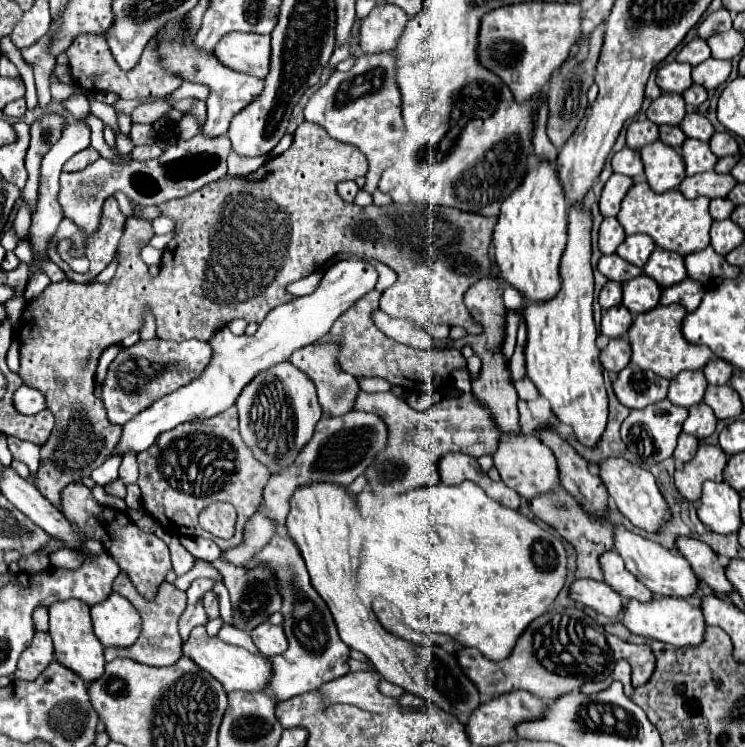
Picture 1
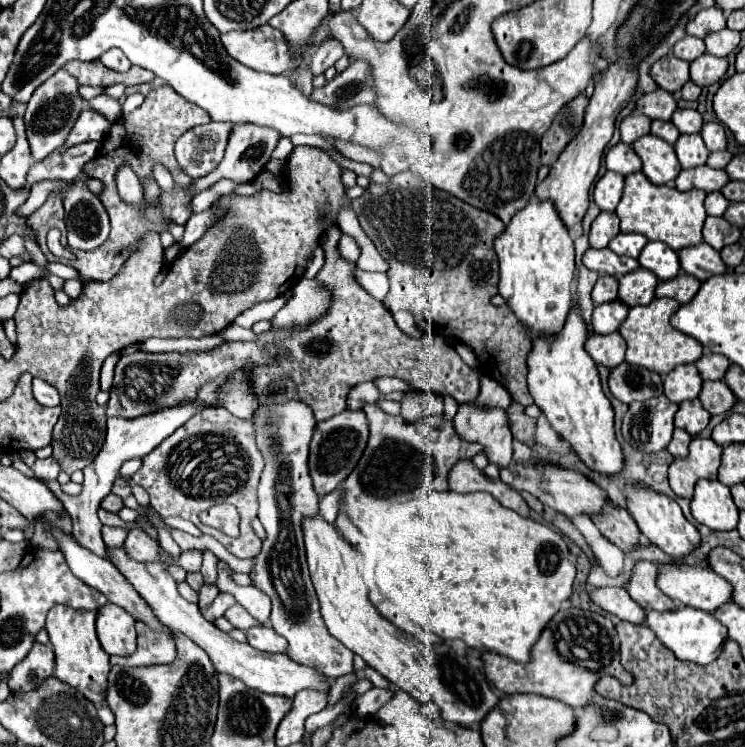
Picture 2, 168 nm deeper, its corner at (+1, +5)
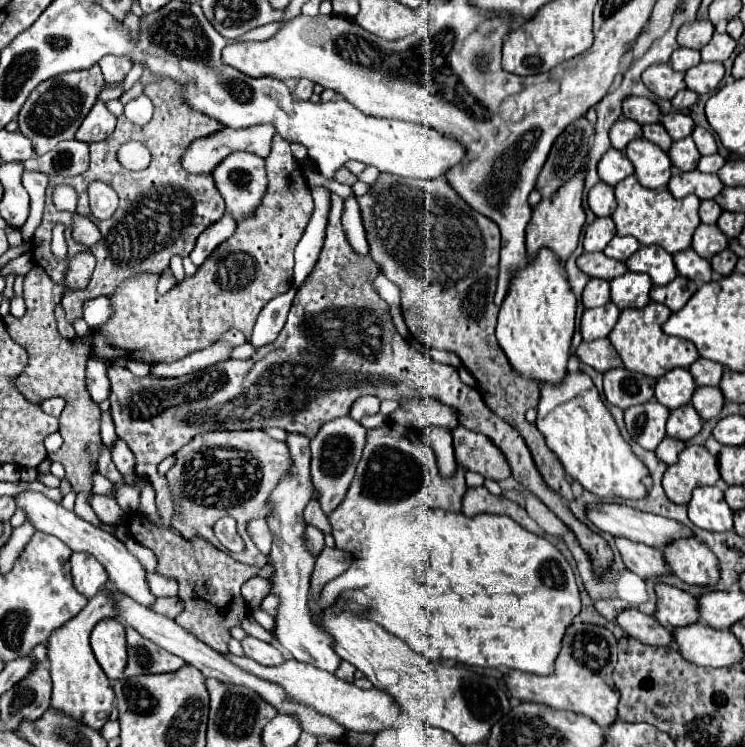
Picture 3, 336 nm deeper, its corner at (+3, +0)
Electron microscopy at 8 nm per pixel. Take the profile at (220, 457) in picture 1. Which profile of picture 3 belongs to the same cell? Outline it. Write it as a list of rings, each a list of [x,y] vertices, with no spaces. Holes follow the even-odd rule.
[[[215,431],[215,433],[203,433],[195,437],[191,443],[187,443],[177,455],[177,465],[167,473],[167,481],[173,493],[175,501],[175,517],[173,517],[173,527],[181,533],[185,541],[191,541],[193,537],[203,537],[217,549],[223,549],[219,545],[219,539],[213,535],[213,525],[217,519],[229,515],[237,521],[239,525],[239,535],[245,541],[245,551],[241,553],[229,553],[235,561],[241,561],[245,565],[255,565],[263,567],[267,563],[267,557],[255,547],[247,533],[247,523],[257,517],[269,517],[271,515],[271,501],[269,495],[271,491],[279,485],[279,481],[289,473],[291,469],[291,455],[285,443],[271,439],[263,431]]]

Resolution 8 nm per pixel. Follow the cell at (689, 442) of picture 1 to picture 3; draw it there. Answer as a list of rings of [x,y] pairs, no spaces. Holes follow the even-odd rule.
[[[665,437],[657,449],[655,449],[655,455],[659,461],[663,461],[665,465],[673,465],[677,461],[677,455],[685,449],[685,443],[679,441],[679,439],[671,439],[671,437]]]

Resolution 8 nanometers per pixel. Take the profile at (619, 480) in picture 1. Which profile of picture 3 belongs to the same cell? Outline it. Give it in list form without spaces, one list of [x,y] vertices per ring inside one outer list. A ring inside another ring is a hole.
[[[677,541],[663,549],[671,571],[687,585],[707,587],[719,583],[719,561],[701,541]]]

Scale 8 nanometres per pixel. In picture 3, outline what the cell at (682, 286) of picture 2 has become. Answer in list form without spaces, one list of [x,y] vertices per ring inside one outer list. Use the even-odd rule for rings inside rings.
[[[675,277],[669,285],[665,287],[653,287],[649,297],[657,303],[663,303],[667,305],[671,311],[679,311],[687,301],[689,297],[697,291],[697,285],[687,279],[687,277]]]

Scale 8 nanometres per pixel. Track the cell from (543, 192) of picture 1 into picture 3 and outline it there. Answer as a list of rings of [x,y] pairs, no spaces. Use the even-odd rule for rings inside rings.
[[[541,249],[535,257],[527,255],[527,267],[515,273],[509,295],[501,305],[497,323],[497,343],[505,351],[513,371],[525,379],[537,381],[539,385],[559,385],[565,379],[571,339],[575,331],[575,303],[575,295],[567,283],[565,265],[559,263],[559,259],[549,249]]]

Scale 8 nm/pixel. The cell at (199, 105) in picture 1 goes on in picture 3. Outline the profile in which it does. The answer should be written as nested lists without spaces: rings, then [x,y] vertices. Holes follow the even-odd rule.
[[[161,77],[159,81],[145,85],[145,93],[149,93],[153,107],[155,107],[153,119],[145,127],[131,123],[125,115],[117,117],[115,133],[101,143],[91,143],[91,165],[89,165],[87,173],[83,173],[79,177],[71,177],[71,179],[59,179],[55,175],[49,177],[43,221],[37,227],[35,237],[33,237],[33,243],[35,243],[33,259],[35,259],[35,263],[41,265],[55,283],[63,281],[67,263],[63,259],[57,259],[51,253],[51,247],[47,245],[47,235],[51,235],[51,229],[55,223],[60,222],[66,226],[65,236],[70,258],[80,252],[81,249],[85,249],[85,245],[77,243],[71,236],[73,213],[57,211],[53,201],[51,201],[51,195],[53,195],[53,189],[57,183],[69,183],[77,189],[77,193],[79,193],[77,213],[81,213],[81,215],[85,215],[97,223],[97,227],[103,235],[101,241],[97,241],[93,247],[89,247],[89,251],[97,259],[97,267],[95,267],[95,273],[91,277],[91,283],[87,285],[87,289],[67,293],[61,301],[63,311],[65,311],[65,319],[69,323],[83,317],[83,303],[87,299],[95,299],[101,295],[107,295],[107,297],[113,295],[115,289],[125,279],[129,279],[133,273],[161,275],[169,267],[169,261],[173,255],[187,257],[191,253],[191,249],[195,247],[197,237],[209,225],[219,221],[225,213],[223,199],[217,193],[217,187],[213,183],[211,173],[209,175],[193,175],[181,167],[181,157],[183,157],[185,149],[195,139],[207,137],[207,135],[211,135],[219,129],[225,129],[225,127],[217,119],[211,119],[209,115],[203,115],[203,113],[191,109],[183,99],[181,85],[169,77]],[[131,139],[141,141],[143,145],[149,147],[149,151],[153,155],[151,169],[133,173],[133,171],[127,171],[119,165],[115,153],[123,143],[127,143]],[[91,181],[103,181],[103,183],[111,185],[119,195],[117,213],[107,221],[98,221],[91,215],[87,192],[87,185]]]

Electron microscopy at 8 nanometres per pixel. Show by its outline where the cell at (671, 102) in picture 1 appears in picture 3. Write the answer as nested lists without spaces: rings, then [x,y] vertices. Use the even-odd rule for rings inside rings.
[[[627,97],[623,101],[623,115],[627,119],[637,121],[639,125],[645,125],[645,123],[657,123],[659,117],[661,117],[661,111],[659,111],[659,107],[651,99]]]

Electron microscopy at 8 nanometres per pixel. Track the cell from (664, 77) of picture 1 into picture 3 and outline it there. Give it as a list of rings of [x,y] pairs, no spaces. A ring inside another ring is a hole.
[[[653,65],[643,73],[643,83],[659,99],[673,99],[681,89],[685,89],[683,77],[685,73],[673,71],[669,65]]]

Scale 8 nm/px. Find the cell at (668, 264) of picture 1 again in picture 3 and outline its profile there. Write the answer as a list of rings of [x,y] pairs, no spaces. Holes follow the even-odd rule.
[[[639,247],[627,261],[629,271],[647,273],[653,285],[667,285],[675,279],[677,269],[673,265],[673,257],[663,251],[663,247]]]

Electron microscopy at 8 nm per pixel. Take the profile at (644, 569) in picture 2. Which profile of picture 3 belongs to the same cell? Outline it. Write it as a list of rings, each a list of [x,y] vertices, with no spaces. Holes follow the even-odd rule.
[[[665,583],[655,585],[655,593],[659,597],[655,619],[669,631],[675,627],[685,627],[699,621],[699,601],[697,597],[675,589]]]

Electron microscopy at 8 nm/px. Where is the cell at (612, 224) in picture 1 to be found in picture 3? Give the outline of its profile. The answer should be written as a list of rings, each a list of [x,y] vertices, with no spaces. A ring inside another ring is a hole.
[[[595,219],[587,229],[585,229],[585,251],[603,251],[605,245],[615,237],[615,223],[613,219]]]

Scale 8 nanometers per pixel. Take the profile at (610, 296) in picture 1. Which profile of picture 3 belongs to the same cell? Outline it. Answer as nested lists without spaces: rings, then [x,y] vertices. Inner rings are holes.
[[[591,279],[581,295],[581,301],[587,309],[591,307],[601,307],[609,303],[609,283],[603,279]]]

